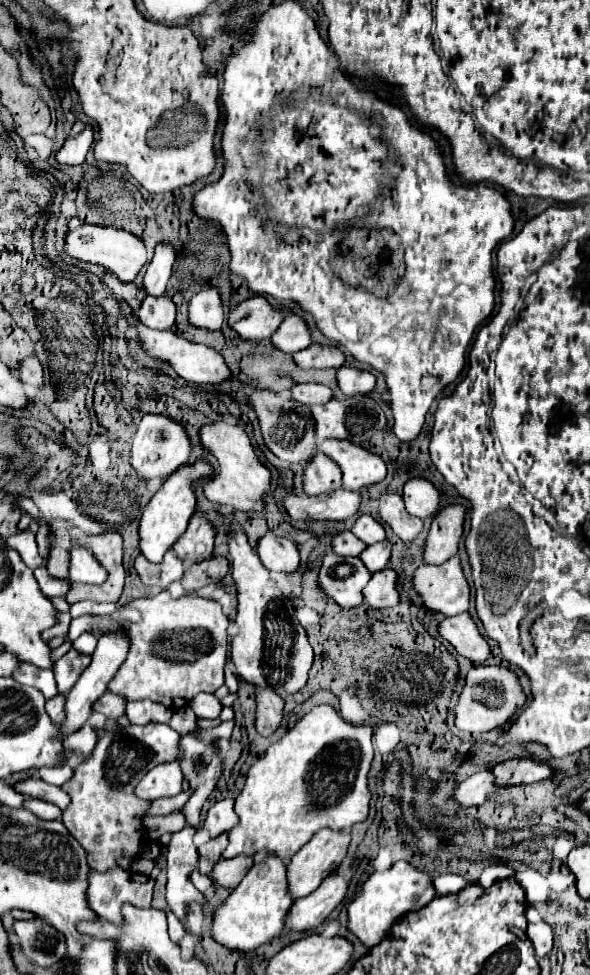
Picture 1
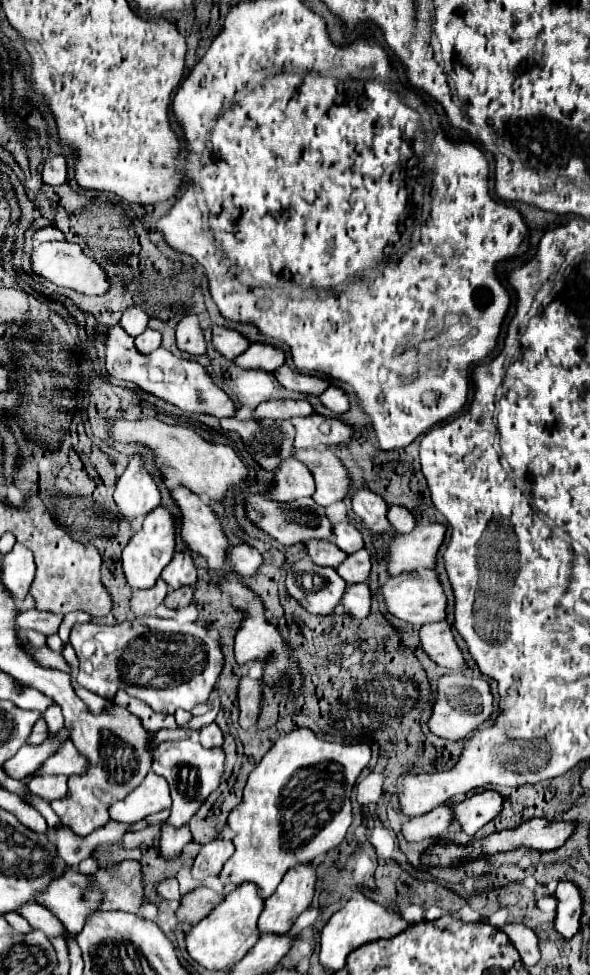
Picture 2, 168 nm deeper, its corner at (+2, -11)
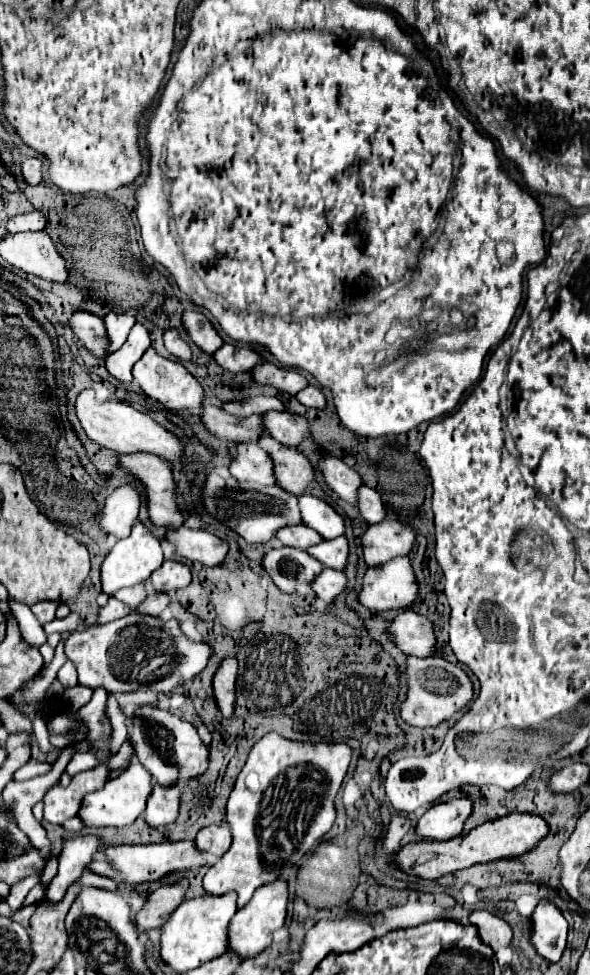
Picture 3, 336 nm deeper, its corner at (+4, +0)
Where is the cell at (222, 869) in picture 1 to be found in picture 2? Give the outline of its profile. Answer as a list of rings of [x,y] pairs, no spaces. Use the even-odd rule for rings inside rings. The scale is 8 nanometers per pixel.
[[[197,886],[181,898],[181,906],[177,908],[177,920],[185,924],[197,924],[201,916],[207,916],[209,910],[223,900],[223,892],[213,892],[211,888]]]

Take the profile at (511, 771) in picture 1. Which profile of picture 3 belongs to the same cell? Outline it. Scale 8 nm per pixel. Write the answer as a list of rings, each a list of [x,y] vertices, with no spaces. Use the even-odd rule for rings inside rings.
[[[469,797],[451,799],[447,803],[435,803],[419,821],[417,837],[445,841],[463,833],[463,825],[473,813],[473,801]]]

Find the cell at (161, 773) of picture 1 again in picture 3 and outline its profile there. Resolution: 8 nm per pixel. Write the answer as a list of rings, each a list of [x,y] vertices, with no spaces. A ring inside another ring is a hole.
[[[133,759],[133,763],[129,765],[127,771],[123,771],[119,777],[111,779],[103,789],[83,797],[79,817],[89,827],[103,827],[103,825],[125,827],[125,825],[131,825],[145,811],[151,791],[153,791],[153,775],[137,759]]]

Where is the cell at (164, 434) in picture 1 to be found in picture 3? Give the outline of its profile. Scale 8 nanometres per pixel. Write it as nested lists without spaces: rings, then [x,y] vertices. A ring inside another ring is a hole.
[[[133,481],[117,487],[105,499],[103,519],[101,519],[103,531],[107,531],[117,539],[127,537],[127,533],[131,533],[131,527],[139,517],[141,501],[143,501],[143,493]]]

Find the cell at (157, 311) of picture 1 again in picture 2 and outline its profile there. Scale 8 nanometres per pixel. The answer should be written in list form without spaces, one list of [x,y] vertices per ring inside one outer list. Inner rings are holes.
[[[145,330],[141,336],[137,336],[137,340],[135,340],[135,348],[137,348],[137,352],[141,352],[141,354],[147,354],[147,352],[153,352],[153,350],[157,350],[161,346],[161,334],[157,332],[157,330]]]

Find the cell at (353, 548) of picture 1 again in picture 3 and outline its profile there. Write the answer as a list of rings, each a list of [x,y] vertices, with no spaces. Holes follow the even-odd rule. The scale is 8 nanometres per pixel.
[[[293,525],[287,529],[279,529],[279,533],[275,537],[283,545],[299,547],[299,549],[309,549],[309,547],[317,545],[319,541],[323,541],[323,537],[319,533],[315,533],[315,529],[309,529],[307,525]]]

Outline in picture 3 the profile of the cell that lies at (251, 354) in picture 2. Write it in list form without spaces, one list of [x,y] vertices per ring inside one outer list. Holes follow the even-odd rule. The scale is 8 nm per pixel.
[[[225,343],[221,349],[217,349],[213,353],[213,357],[221,367],[235,371],[235,373],[251,371],[261,359],[261,355],[255,349],[239,347],[239,345],[231,345],[231,343]]]

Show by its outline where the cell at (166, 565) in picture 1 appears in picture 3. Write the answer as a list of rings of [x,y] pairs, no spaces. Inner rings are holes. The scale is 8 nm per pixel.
[[[109,599],[109,603],[105,607],[101,607],[99,611],[99,619],[97,623],[107,623],[107,621],[115,621],[119,617],[125,617],[131,613],[131,607],[123,601],[117,601],[117,599]]]

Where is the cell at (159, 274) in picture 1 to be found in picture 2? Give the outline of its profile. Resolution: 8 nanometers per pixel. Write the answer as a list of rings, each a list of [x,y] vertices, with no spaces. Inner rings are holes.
[[[133,304],[133,306],[121,316],[119,326],[121,326],[125,332],[129,332],[129,336],[137,338],[141,332],[145,332],[147,322],[149,322],[149,314],[147,314],[141,306]]]

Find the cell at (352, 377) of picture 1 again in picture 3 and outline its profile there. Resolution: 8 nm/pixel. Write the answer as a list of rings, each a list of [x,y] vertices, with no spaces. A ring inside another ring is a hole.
[[[309,385],[309,387],[305,387],[303,391],[299,391],[299,393],[297,393],[297,399],[299,399],[303,405],[307,405],[307,407],[319,407],[319,409],[323,409],[323,407],[327,405],[325,391],[323,391],[321,387],[317,387],[317,385]]]

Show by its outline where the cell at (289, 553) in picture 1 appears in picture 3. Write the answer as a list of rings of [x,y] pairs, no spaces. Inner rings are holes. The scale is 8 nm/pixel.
[[[169,529],[167,539],[177,547],[177,555],[189,561],[199,561],[207,567],[221,565],[229,553],[229,543],[209,531],[199,529]]]

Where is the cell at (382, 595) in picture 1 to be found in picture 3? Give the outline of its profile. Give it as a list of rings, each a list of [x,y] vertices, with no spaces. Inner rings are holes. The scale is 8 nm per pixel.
[[[323,569],[323,573],[313,581],[313,589],[317,593],[317,605],[319,599],[329,603],[335,603],[335,599],[345,591],[347,587],[347,575],[343,571],[335,571],[335,569]]]

